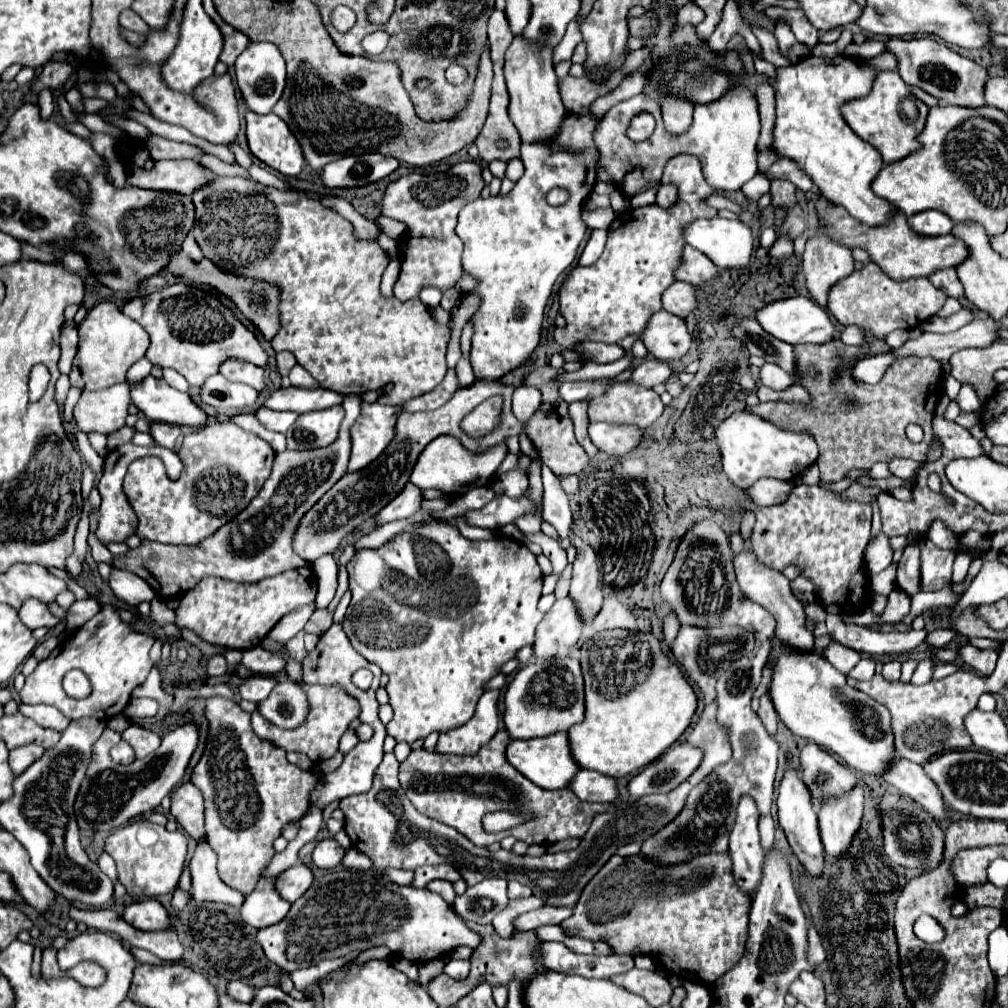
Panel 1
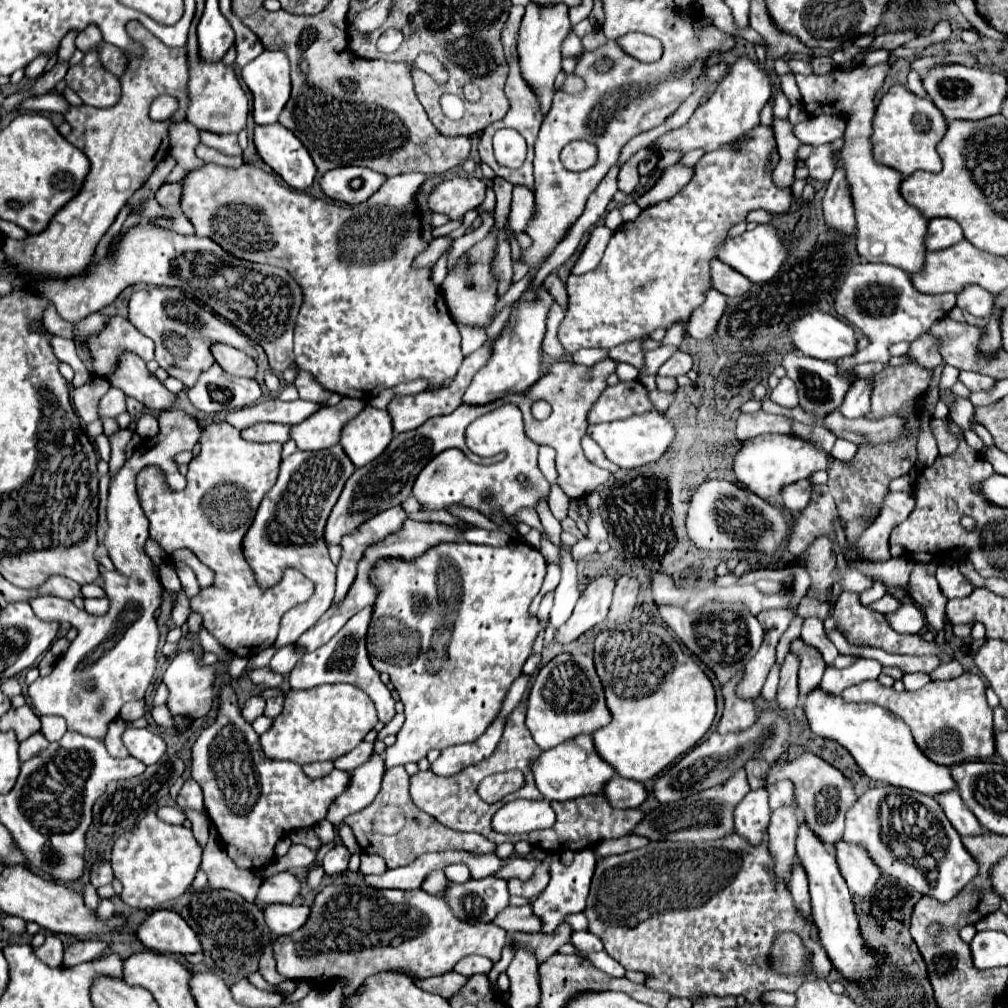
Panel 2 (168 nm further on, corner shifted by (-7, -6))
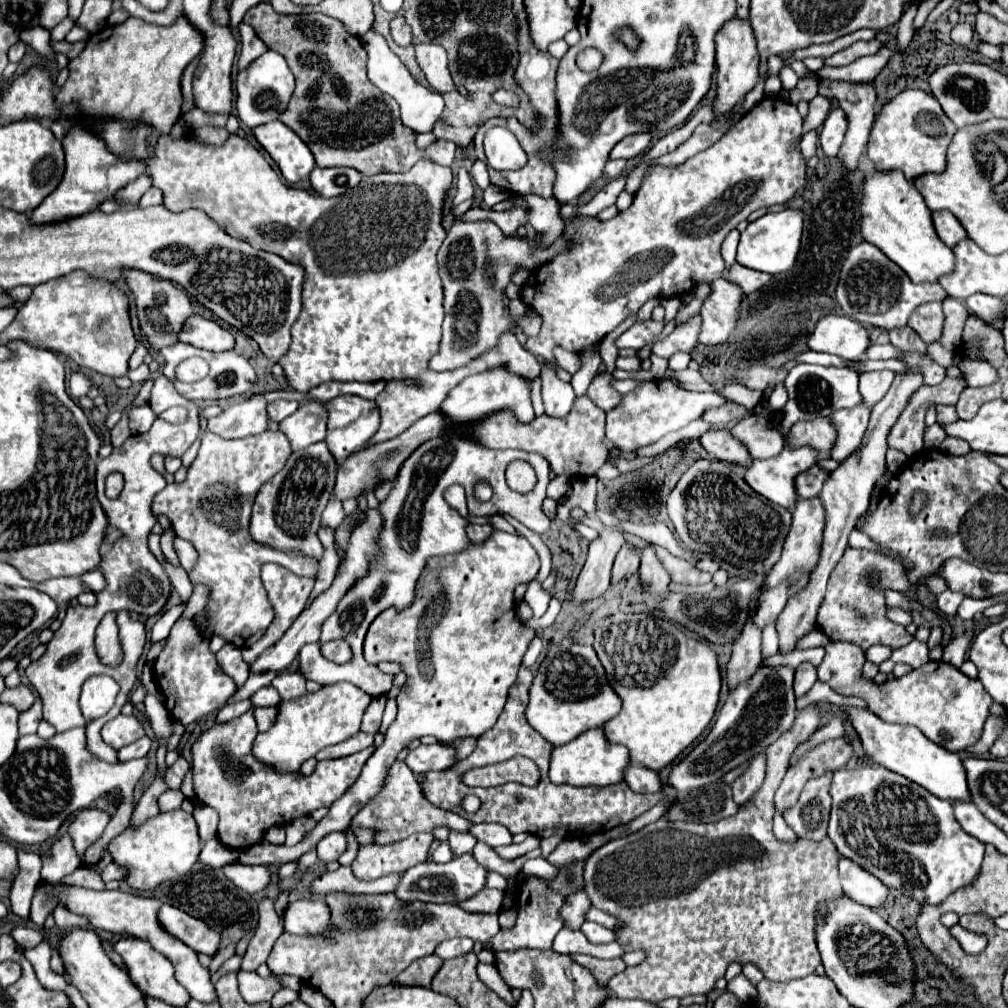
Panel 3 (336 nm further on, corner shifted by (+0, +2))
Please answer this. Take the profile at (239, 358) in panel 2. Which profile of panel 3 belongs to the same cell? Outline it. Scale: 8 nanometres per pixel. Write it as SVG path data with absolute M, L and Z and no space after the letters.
M191 315L191 319L187 319L187 323L183 323L179 341L189 343L199 349L215 351L215 353L229 351L235 347L233 335L227 329L219 327L215 321L205 319L203 315Z

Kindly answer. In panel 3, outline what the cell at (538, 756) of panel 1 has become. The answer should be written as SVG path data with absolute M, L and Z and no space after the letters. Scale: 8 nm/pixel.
M591 729L579 735L579 739L573 739L571 743L563 747L553 749L551 757L551 767L549 767L549 779L553 783L567 783L575 787L583 785L611 785L611 783L621 783L623 781L623 771L625 767L631 765L631 759L627 755L627 747L619 743L609 743L603 729Z

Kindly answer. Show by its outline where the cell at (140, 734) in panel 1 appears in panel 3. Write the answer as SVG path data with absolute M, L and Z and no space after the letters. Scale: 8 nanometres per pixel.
M123 713L119 717L107 721L101 729L103 741L109 747L113 747L115 751L141 739L143 735L145 735L145 731L143 731L143 725L139 723L139 719L135 715L123 715Z

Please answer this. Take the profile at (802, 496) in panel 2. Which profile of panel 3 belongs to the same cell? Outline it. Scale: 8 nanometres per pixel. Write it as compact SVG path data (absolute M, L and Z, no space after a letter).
M815 465L815 467L811 467L811 471L807 471L807 473L801 473L799 477L797 477L797 493L801 495L801 497L815 497L815 495L819 495L819 491L821 491L821 487L823 487L823 483L827 481L827 477L829 477L831 473L827 471L827 469L821 469L819 465Z

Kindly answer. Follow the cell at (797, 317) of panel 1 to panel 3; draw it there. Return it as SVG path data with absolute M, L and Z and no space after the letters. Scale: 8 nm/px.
M841 315L823 317L809 337L809 349L839 355L849 361L861 361L869 347L869 331Z

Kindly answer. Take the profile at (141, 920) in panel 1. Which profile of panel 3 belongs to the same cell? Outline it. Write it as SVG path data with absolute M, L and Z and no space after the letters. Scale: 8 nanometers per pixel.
M163 905L159 911L159 921L171 935L181 939L193 951L205 953L209 957L217 953L221 935L219 931L213 931L213 927L207 927L207 923L203 923L201 919L195 919L189 913L171 905Z

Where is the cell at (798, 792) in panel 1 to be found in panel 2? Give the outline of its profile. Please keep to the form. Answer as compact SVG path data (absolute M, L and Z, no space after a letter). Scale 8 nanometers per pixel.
M800 823L798 835L796 835L796 853L800 857L800 863L808 875L810 881L810 897L812 897L812 917L820 931L820 943L826 949L832 965L852 983L870 983L876 977L878 961L874 955L870 955L868 949L862 947L862 937L858 931L858 919L854 913L852 895L846 887L846 881L842 879L838 871L836 857L826 851L826 845L806 827L806 823Z

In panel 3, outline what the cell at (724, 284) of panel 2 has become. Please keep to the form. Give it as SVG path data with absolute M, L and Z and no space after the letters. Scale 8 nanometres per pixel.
M735 263L735 265L731 267L727 279L733 281L733 283L737 283L737 285L741 285L745 293L753 293L753 291L765 287L765 285L773 279L773 275L759 273L759 271L751 271L751 269L747 269L747 267Z

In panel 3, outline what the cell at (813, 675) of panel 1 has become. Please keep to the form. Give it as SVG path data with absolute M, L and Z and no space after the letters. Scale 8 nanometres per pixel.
M847 707L845 709L853 727L857 729L863 749L869 757L873 757L879 765L907 777L909 781L925 787L929 793L933 793L939 799L957 803L957 801L971 801L971 793L967 787L967 773L963 767L963 761L959 753L947 751L935 743L931 743L917 727L911 725L893 725L885 723L871 711Z

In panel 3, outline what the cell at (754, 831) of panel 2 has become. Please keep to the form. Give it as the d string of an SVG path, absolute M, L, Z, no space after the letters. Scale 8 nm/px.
M755 755L755 759L749 761L747 771L733 781L731 789L733 789L735 803L745 803L759 789L759 785L765 779L765 765L767 765L767 757Z

